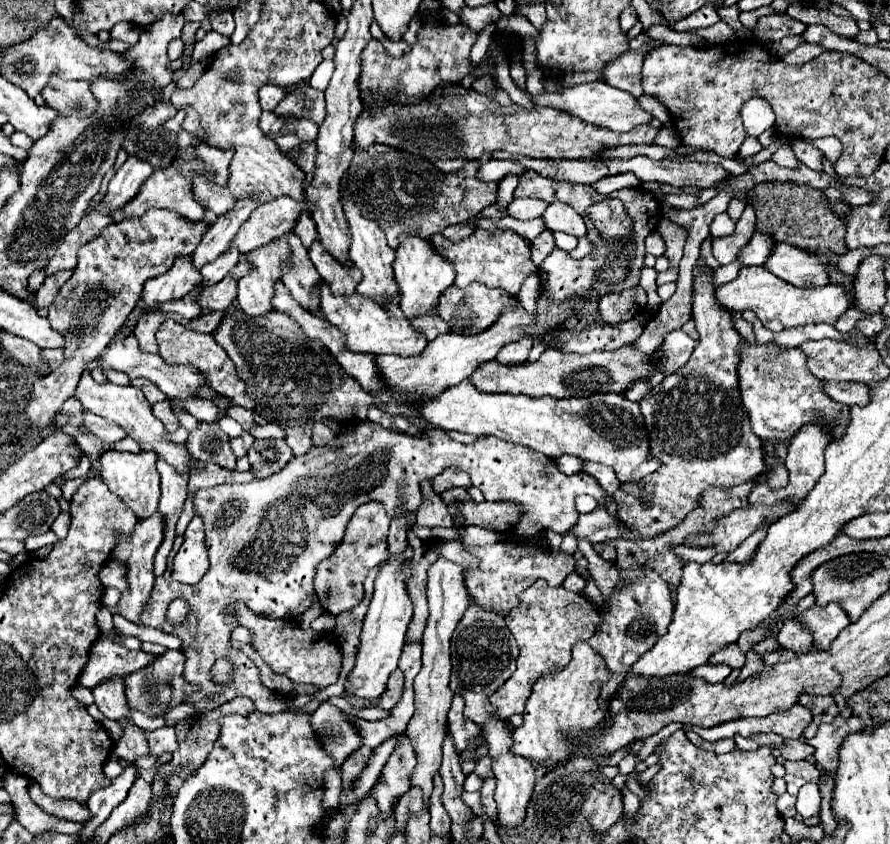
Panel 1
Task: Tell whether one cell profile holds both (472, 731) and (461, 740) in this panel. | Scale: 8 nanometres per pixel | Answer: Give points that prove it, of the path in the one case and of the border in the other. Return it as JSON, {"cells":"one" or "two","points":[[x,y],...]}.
{"cells":"one","points":[[464,735]]}

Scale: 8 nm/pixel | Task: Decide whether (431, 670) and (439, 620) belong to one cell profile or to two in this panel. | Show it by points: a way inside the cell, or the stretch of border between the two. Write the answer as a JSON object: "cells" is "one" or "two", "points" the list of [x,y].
{"cells":"one","points":[[445,647]]}

